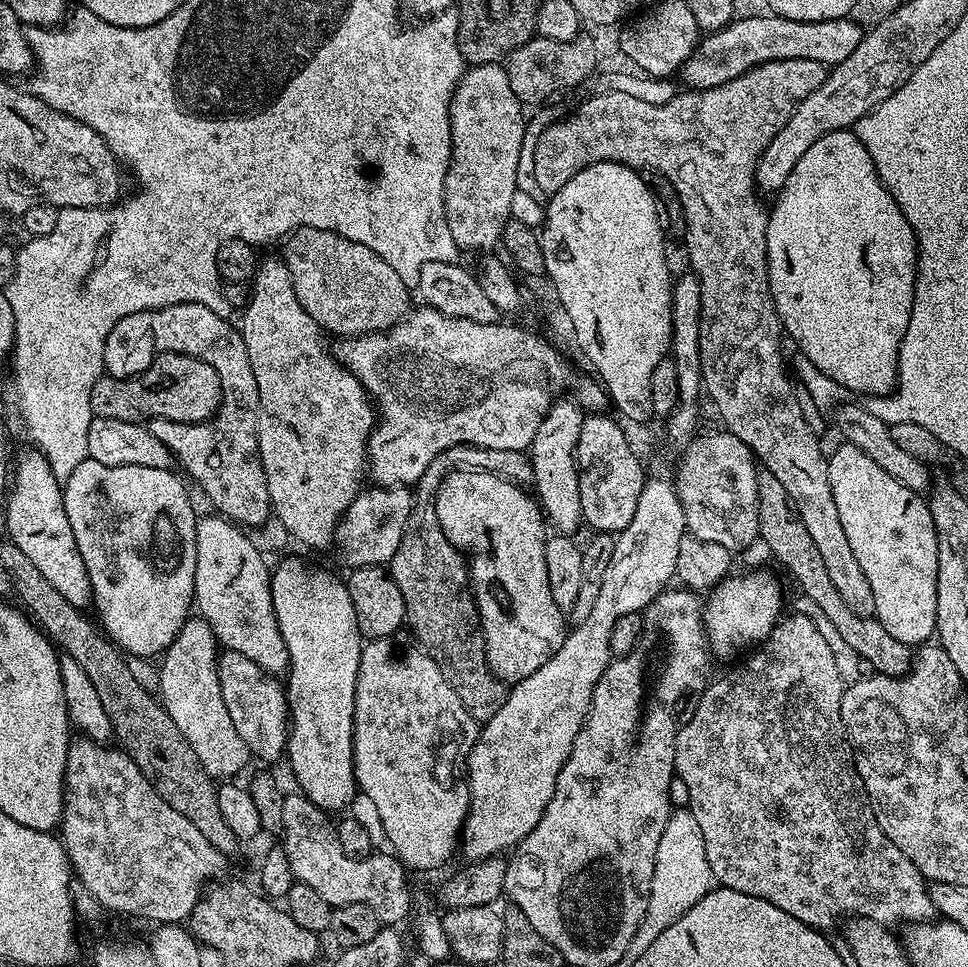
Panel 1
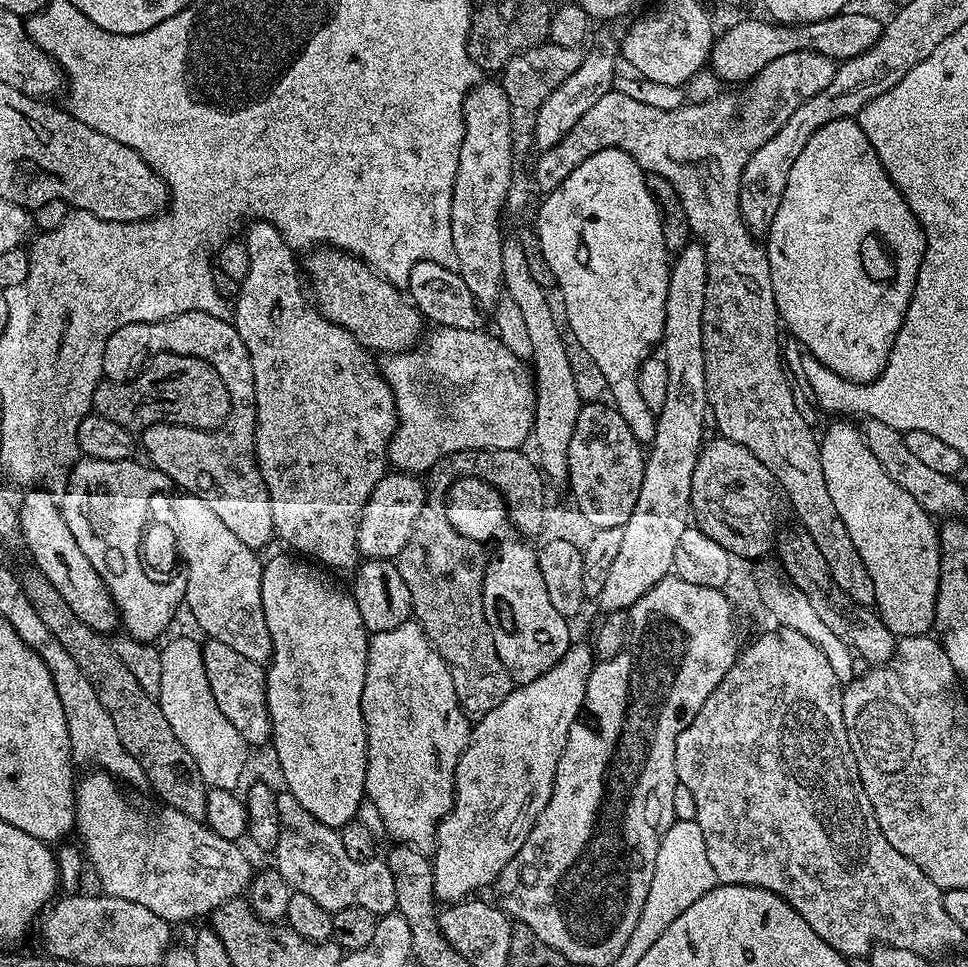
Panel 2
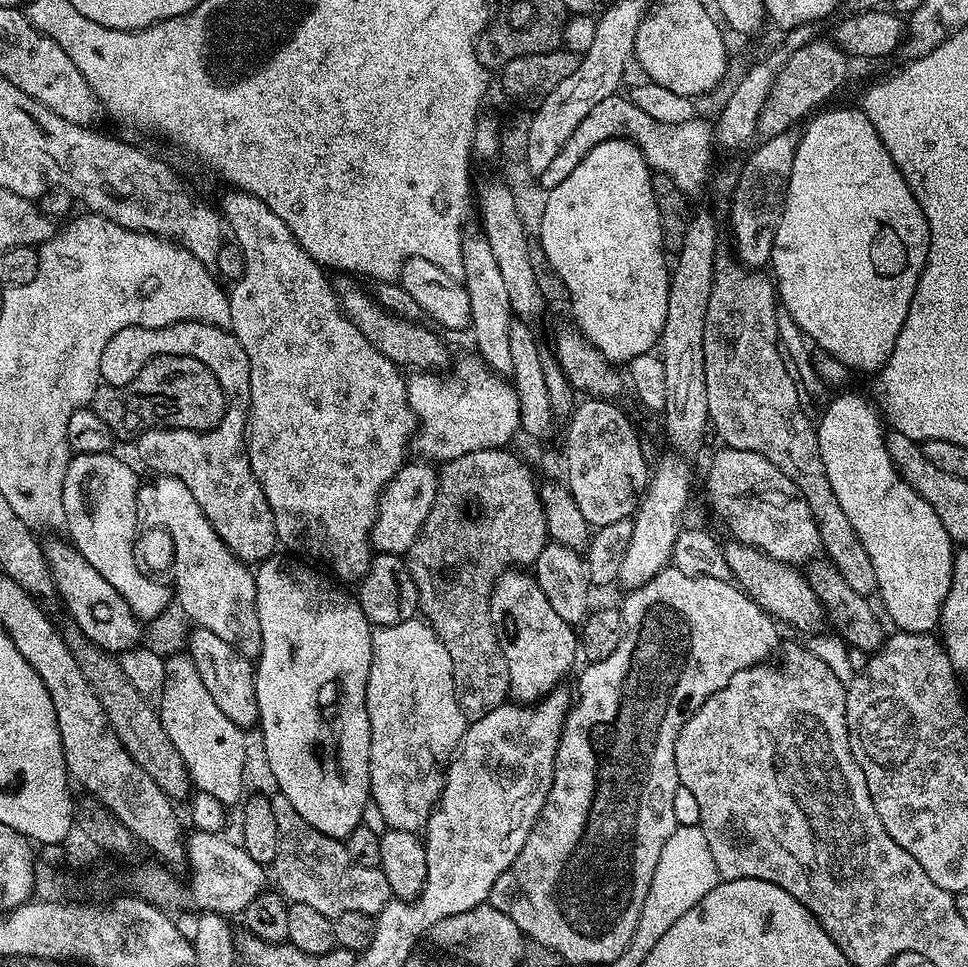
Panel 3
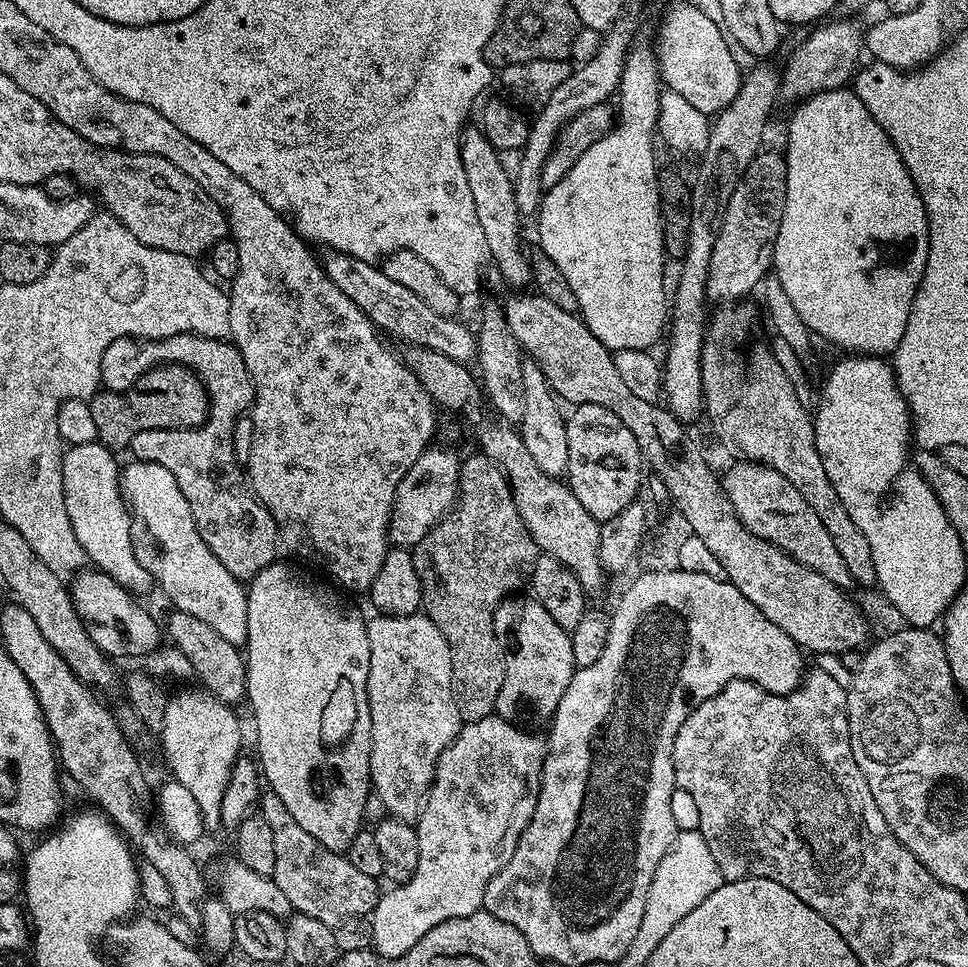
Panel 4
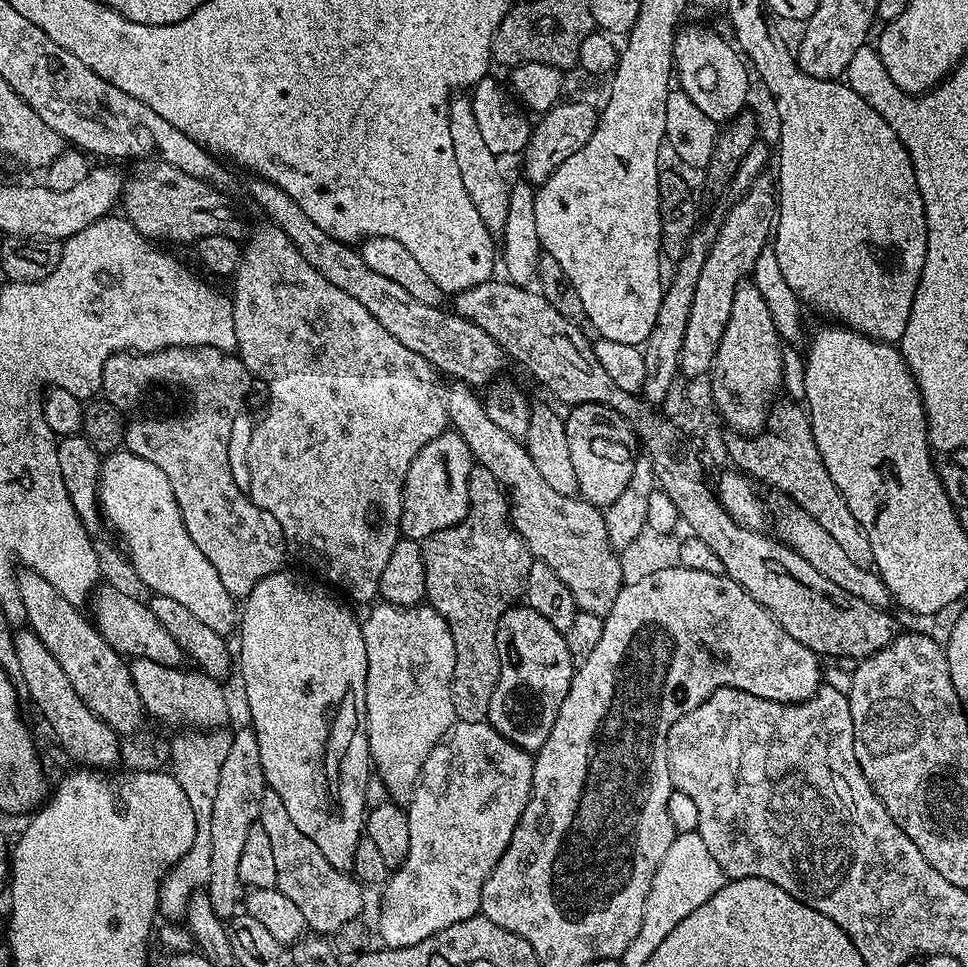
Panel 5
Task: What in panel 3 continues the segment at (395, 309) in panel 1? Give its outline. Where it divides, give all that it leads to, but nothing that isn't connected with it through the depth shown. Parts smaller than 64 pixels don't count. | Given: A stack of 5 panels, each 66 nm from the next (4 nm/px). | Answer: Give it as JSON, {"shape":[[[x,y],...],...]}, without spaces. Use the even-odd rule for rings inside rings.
{"shape":[[[344,279],[348,280],[336,280],[334,284],[340,297],[340,306],[348,316],[348,320],[354,322],[354,326],[358,326],[358,330],[362,330],[366,342],[370,342],[370,346],[374,346],[374,350],[378,350],[383,356],[390,358],[390,362],[394,362],[404,370],[436,374],[441,371],[439,368],[447,369],[449,367],[448,348],[431,332],[431,330],[433,331],[431,327],[423,328],[423,323],[409,322],[400,319],[399,316],[393,316],[392,313],[384,311],[375,299],[368,297],[367,300],[356,289],[356,284],[352,281],[355,279]]]}

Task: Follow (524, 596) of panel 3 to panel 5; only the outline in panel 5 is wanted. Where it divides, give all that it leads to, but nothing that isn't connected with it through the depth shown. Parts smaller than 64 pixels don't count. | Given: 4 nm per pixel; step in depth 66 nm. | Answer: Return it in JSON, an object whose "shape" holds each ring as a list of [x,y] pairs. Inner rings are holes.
{"shape":[[[527,606],[510,607],[500,615],[496,645],[500,677],[494,686],[494,698],[490,698],[487,723],[514,746],[535,754],[550,738],[554,718],[558,718],[558,710],[572,685],[572,655],[564,634]]]}

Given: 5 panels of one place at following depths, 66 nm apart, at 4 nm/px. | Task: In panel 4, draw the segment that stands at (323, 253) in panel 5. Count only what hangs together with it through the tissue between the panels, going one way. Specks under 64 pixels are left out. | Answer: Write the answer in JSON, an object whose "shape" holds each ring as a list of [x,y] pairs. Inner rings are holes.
{"shape":[[[329,251],[328,257],[323,257],[322,267],[324,272],[366,314],[366,318],[372,324],[376,325],[381,333],[389,332],[392,336],[397,336],[403,343],[408,346],[417,348],[429,348],[438,354],[444,354],[459,364],[468,364],[469,361],[477,355],[476,338],[473,329],[467,328],[456,316],[443,316],[434,314],[418,294],[411,290],[406,290],[402,282],[393,282],[392,279],[386,278],[383,267],[377,266],[371,260],[354,258],[350,254]]]}

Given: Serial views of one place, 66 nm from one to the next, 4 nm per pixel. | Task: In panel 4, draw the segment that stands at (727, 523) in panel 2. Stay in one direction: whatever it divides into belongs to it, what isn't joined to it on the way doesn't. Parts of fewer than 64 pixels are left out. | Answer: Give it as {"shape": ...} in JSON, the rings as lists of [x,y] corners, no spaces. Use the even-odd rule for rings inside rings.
{"shape":[[[763,462],[732,463],[736,464],[729,466],[728,473],[723,473],[722,483],[730,506],[734,506],[736,516],[746,526],[746,530],[758,534],[758,538],[778,546],[783,552],[793,556],[802,566],[822,574],[822,578],[830,581],[835,588],[851,589],[853,583],[850,578],[850,570],[846,570],[846,562],[842,562],[842,554],[838,554],[838,546],[834,546],[834,538],[830,538],[826,526],[822,526],[822,518],[818,518],[818,514],[814,514],[814,506],[810,506],[806,502],[806,498],[802,498],[802,494],[798,494],[798,490],[794,490],[791,482],[768,464]]]}

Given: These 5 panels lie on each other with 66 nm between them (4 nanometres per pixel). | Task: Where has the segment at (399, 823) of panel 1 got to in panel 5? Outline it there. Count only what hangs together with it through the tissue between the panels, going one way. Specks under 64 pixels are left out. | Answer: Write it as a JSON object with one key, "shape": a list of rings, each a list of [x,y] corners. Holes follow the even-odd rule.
{"shape":[[[377,603],[368,617],[363,617],[362,627],[364,630],[364,641],[366,642],[366,734],[368,735],[368,754],[371,767],[375,775],[383,782],[388,791],[389,797],[396,802],[407,802],[412,799],[412,792],[416,788],[418,778],[422,774],[422,766],[426,758],[430,758],[430,750],[438,746],[438,742],[448,735],[453,724],[457,723],[456,711],[454,710],[454,698],[452,697],[452,671],[456,661],[454,650],[454,638],[450,634],[450,626],[427,603],[415,604],[412,608],[400,608],[396,604]]]}

